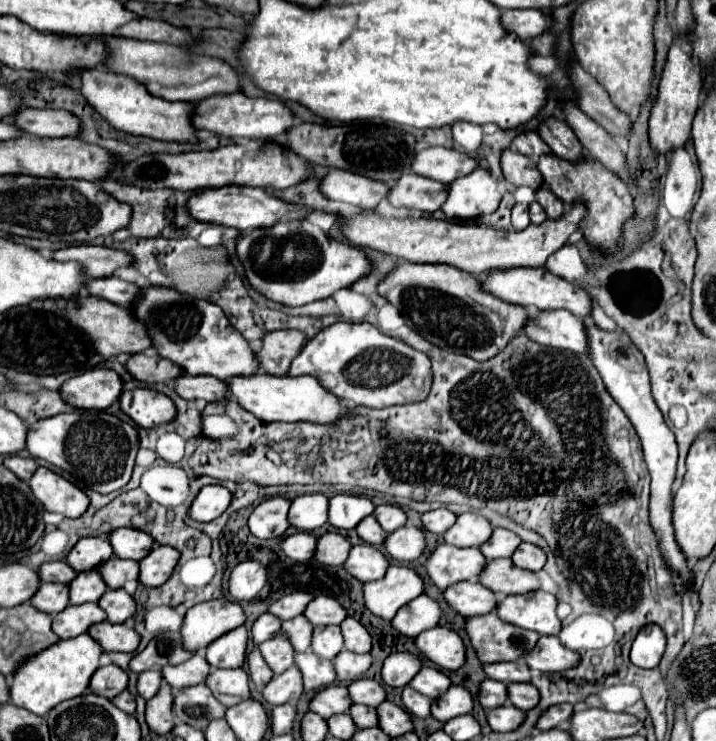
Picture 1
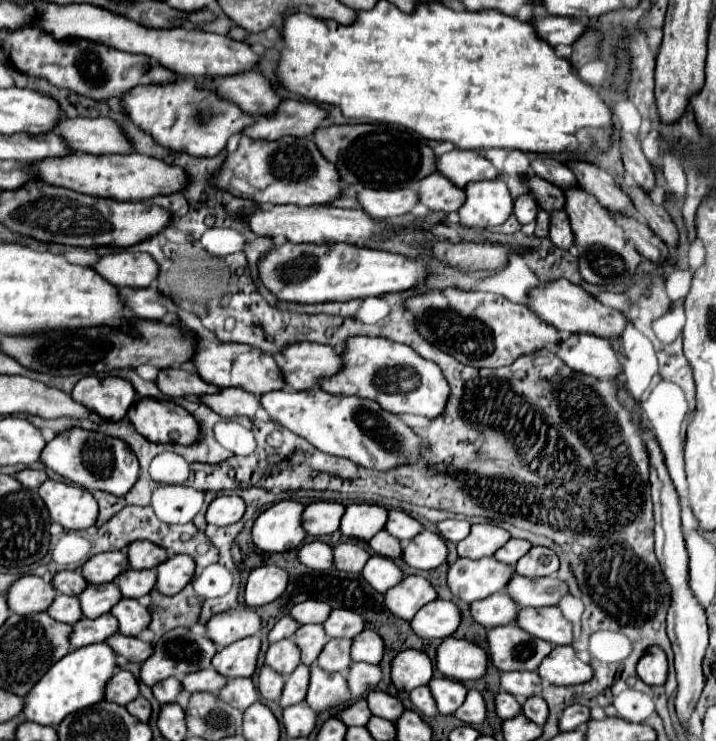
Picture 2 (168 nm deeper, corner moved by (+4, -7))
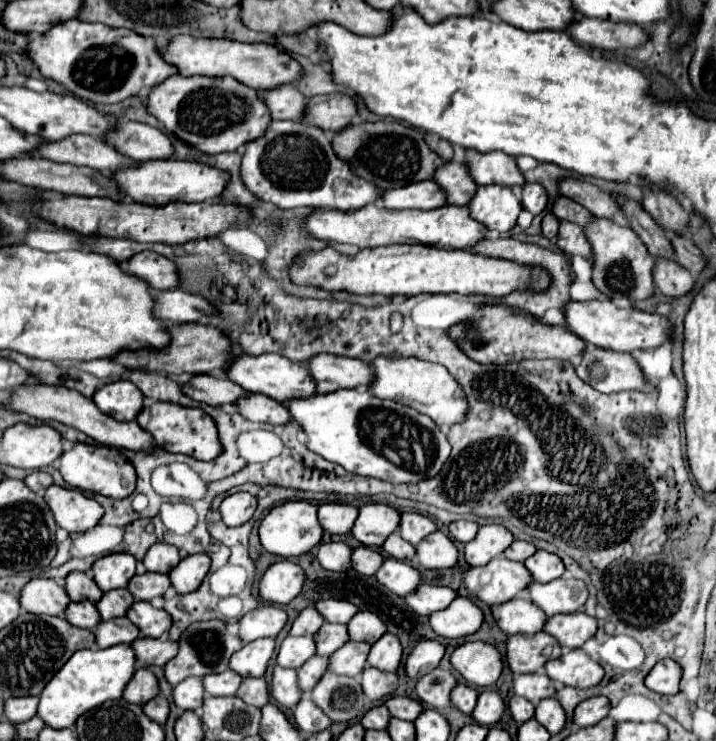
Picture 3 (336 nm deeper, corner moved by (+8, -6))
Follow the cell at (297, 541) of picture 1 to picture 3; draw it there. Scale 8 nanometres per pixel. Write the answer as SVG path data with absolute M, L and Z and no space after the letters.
M328 542L322 544L318 550L318 562L322 568L332 570L332 572L342 572L350 570L352 566L352 548L346 542Z

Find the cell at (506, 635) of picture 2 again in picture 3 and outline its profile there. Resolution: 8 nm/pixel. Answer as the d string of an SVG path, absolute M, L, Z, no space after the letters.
M540 632L534 636L516 634L506 642L508 664L514 674L534 674L544 668L548 660L562 656L562 646L550 634Z

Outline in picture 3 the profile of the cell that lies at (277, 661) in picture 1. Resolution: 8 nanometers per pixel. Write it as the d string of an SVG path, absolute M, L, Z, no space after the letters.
M288 636L278 652L278 664L282 668L300 668L316 654L314 636Z

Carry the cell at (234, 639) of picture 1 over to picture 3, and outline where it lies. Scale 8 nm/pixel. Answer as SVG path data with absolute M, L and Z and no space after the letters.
M260 638L256 642L248 642L230 658L230 668L242 676L264 676L274 648L274 638Z

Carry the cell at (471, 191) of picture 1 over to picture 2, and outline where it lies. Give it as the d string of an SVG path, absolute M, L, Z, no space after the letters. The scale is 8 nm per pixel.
M502 179L468 183L464 187L466 201L462 203L458 215L464 227L490 227L502 225L512 213L512 197Z

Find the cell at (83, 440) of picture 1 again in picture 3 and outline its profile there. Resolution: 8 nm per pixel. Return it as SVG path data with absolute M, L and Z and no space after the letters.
M76 444L72 450L68 450L60 456L58 466L60 466L60 472L62 472L64 480L70 486L80 488L84 492L102 494L102 496L108 496L108 498L126 498L136 488L134 466L130 466L130 462L124 458L124 454L118 452L116 448Z

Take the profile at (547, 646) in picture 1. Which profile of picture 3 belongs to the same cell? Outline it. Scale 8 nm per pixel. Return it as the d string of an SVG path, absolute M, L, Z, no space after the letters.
M570 650L558 660L550 660L546 664L546 674L564 686L592 688L604 678L604 668L584 650Z

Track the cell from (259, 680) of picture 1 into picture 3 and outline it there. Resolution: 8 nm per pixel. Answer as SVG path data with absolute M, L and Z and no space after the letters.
M276 666L270 688L272 688L272 696L278 700L278 704L282 704L286 708L294 708L302 698L296 670Z

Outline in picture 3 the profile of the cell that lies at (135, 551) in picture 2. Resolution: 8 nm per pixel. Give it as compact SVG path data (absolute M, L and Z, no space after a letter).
M156 544L150 548L150 552L144 558L144 566L148 572L158 572L158 574L168 574L178 562L182 560L182 556L178 554L176 546L170 544Z

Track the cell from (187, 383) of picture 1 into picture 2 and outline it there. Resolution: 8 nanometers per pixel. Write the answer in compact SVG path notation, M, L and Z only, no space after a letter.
M220 389L218 395L202 395L200 403L206 403L206 407L210 407L222 417L234 417L234 415L252 417L260 409L258 397L242 389Z

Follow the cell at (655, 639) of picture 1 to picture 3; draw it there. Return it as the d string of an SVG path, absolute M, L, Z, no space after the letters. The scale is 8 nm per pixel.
M662 660L646 676L646 686L658 694L678 694L680 678L682 678L682 666L674 660Z

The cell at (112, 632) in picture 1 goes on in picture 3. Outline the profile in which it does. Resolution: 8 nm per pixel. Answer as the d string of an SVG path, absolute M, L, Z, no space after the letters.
M138 638L132 648L140 662L148 662L152 666L164 666L164 662L170 662L170 658L178 654L178 642L168 638Z

